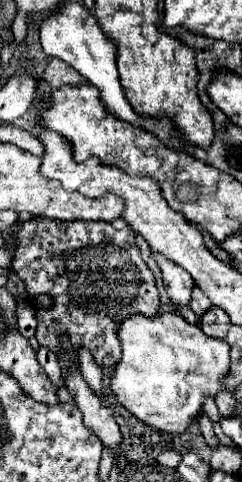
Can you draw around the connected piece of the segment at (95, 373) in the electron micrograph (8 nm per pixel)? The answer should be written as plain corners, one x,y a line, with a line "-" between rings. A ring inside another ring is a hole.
80,348
80,350
78,350
78,360
80,360
82,376
84,376
84,380
88,382
88,386
92,386
94,392
104,400
104,404
108,404
108,408
112,408
110,402
106,400
106,396
102,394
102,370
100,370
100,366
94,362
90,350
88,350
88,348

